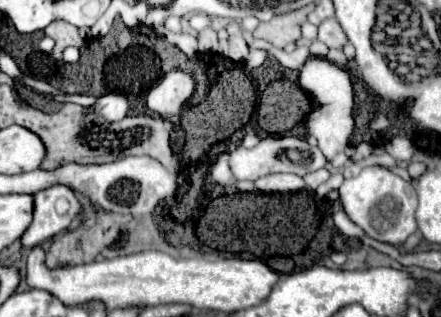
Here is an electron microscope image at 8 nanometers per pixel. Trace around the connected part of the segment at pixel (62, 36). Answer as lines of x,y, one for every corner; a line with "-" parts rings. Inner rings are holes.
62,20
52,22
44,32
46,32
46,36
54,38
54,42
56,42
56,48
54,48
52,56
56,58
56,62
58,62
60,66
64,64
64,60
62,60
62,50
64,50
66,46
76,46
76,48
80,48
80,46
84,44
84,38
78,34
78,28
72,26
72,24
68,24
68,22
62,22

